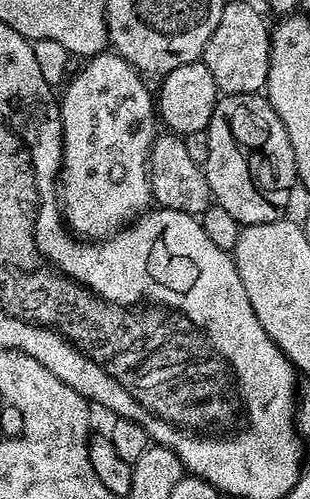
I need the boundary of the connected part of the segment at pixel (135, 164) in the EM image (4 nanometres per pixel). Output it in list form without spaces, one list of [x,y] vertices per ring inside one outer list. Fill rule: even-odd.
[[[105,51],[99,53],[97,57],[87,58],[80,70],[73,72],[67,78],[63,86],[62,96],[59,98],[60,118],[62,119],[62,135],[64,136],[64,163],[60,171],[60,180],[58,182],[58,196],[60,199],[60,208],[62,210],[63,220],[67,228],[71,230],[77,238],[80,239],[107,239],[113,233],[120,232],[121,229],[132,224],[141,213],[145,212],[153,204],[152,184],[148,178],[148,157],[152,154],[152,145],[156,142],[158,136],[158,109],[154,104],[154,93],[144,86],[145,78],[140,70],[126,59],[122,59],[115,51]]]

